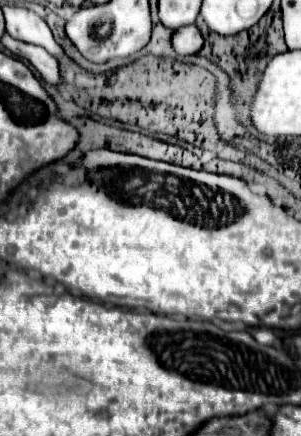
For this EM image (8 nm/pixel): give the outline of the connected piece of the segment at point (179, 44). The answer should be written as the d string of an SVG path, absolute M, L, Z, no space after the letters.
M190 24L186 28L178 28L172 36L172 48L178 56L198 54L202 44L204 44L204 38L202 38L200 30L194 24Z

